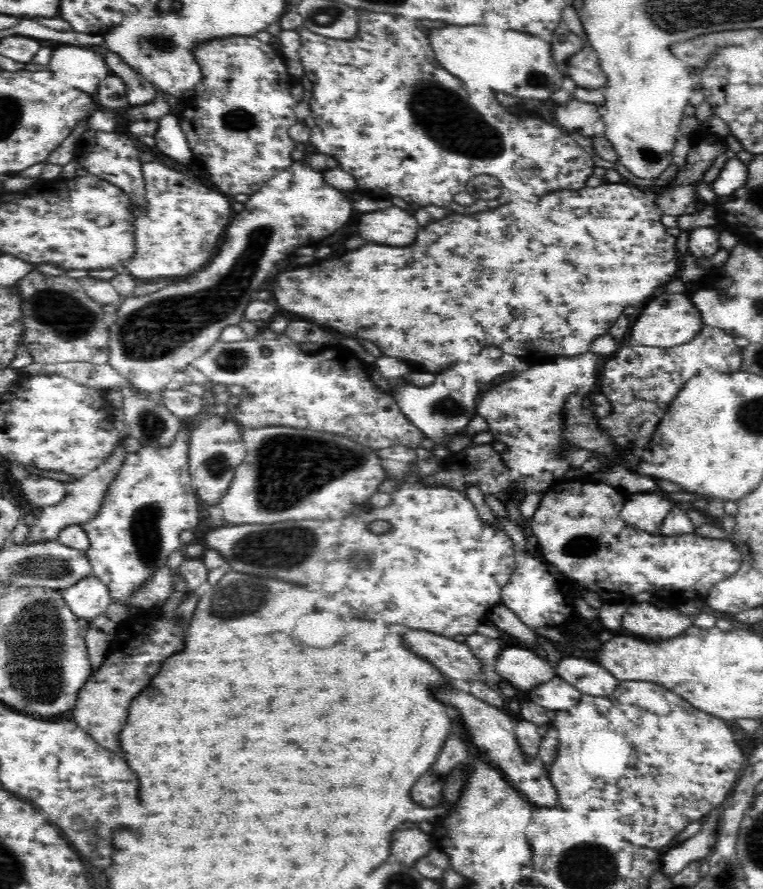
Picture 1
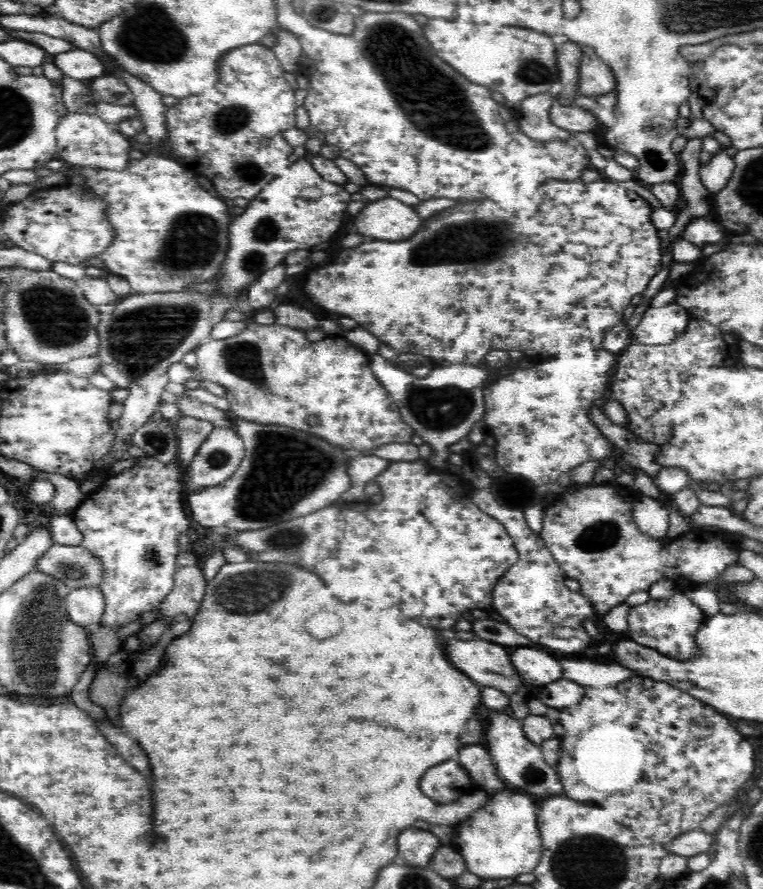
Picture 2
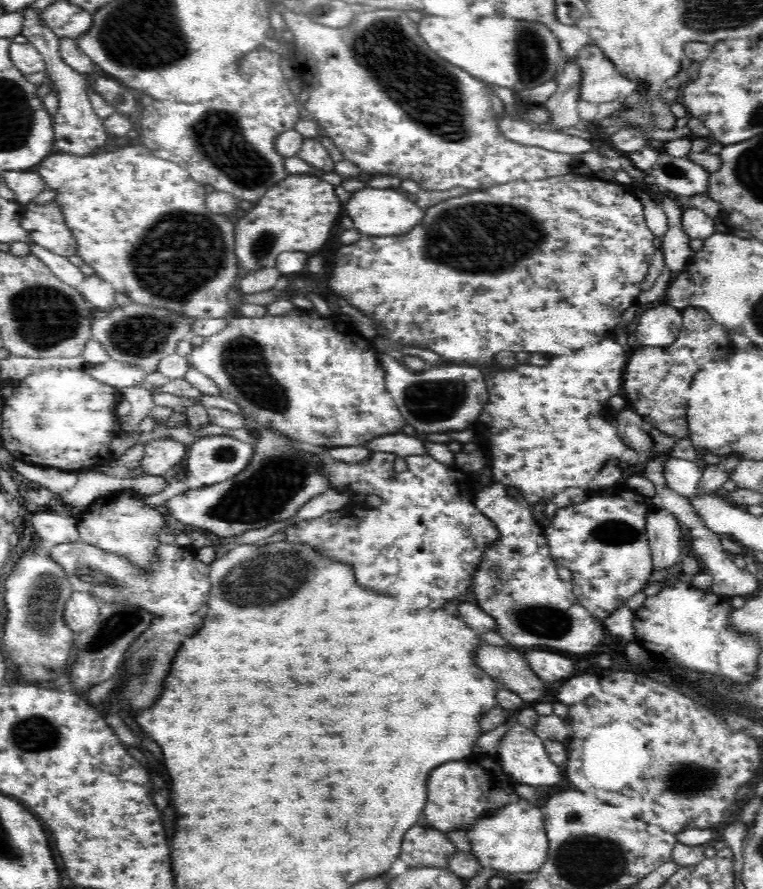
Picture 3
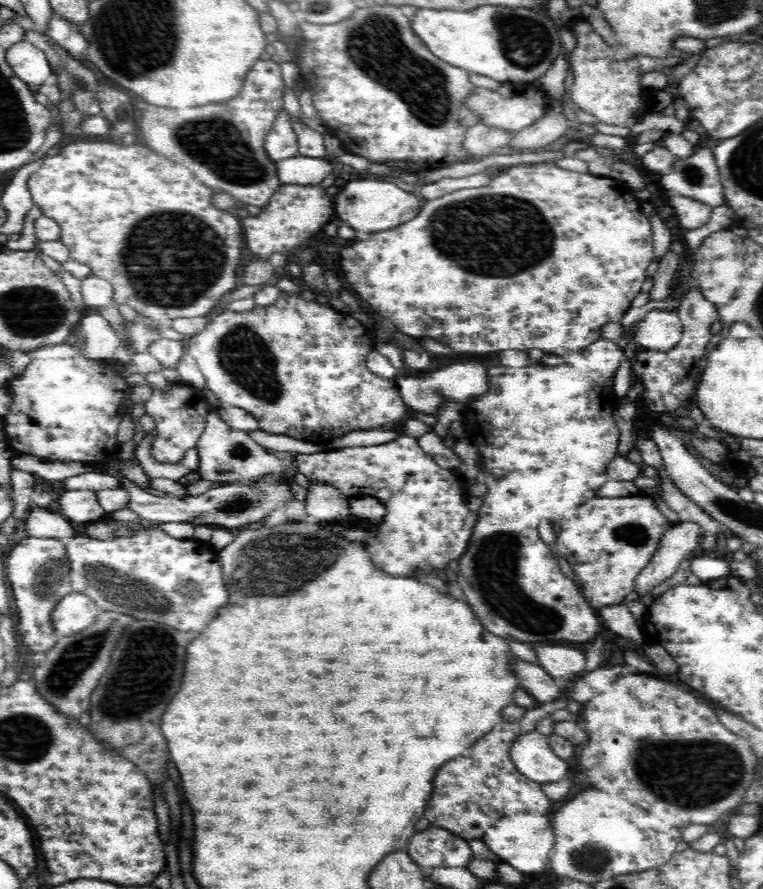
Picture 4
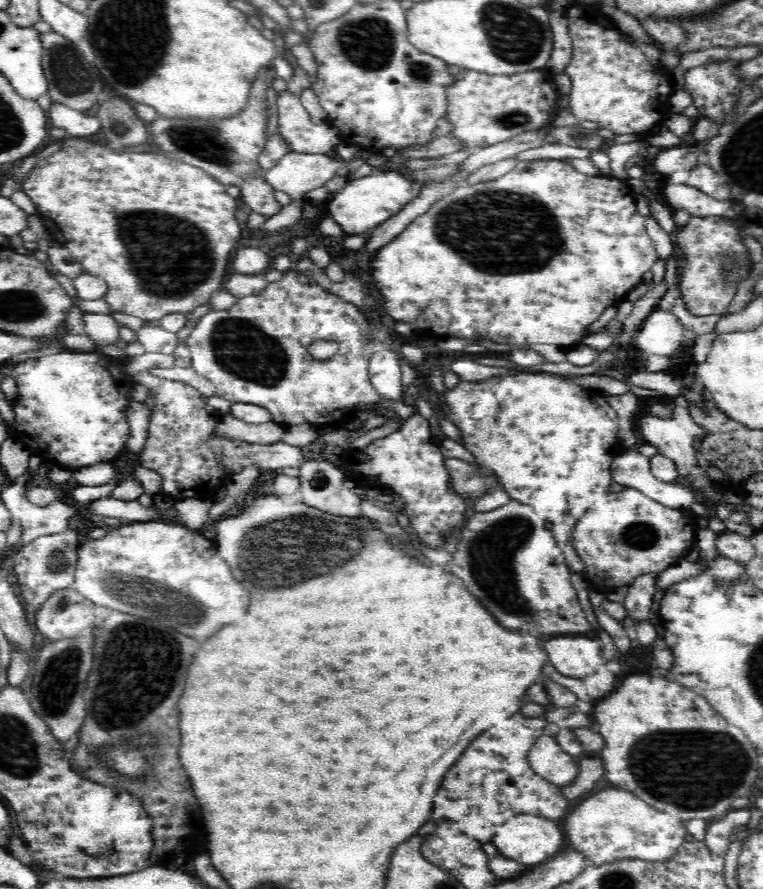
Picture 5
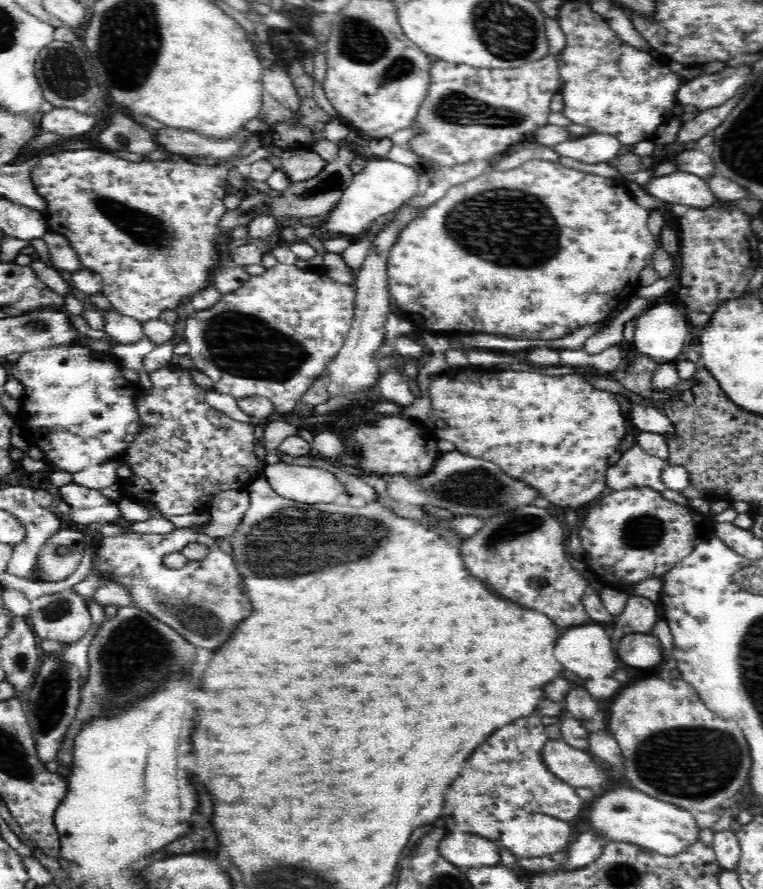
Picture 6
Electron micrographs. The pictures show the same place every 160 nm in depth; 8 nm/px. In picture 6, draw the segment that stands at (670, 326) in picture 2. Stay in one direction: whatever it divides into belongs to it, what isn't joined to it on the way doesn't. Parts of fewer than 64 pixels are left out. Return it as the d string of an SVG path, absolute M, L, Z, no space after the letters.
M656 301L637 318L632 346L639 354L652 357L659 362L676 362L686 350L684 344L690 334L688 325L686 315L679 303Z

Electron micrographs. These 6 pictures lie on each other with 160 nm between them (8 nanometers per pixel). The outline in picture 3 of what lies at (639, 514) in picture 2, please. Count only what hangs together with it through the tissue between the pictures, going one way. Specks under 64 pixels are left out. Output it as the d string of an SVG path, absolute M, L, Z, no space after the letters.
M652 506L646 516L646 534L652 550L654 569L670 568L680 561L682 526L667 510Z

